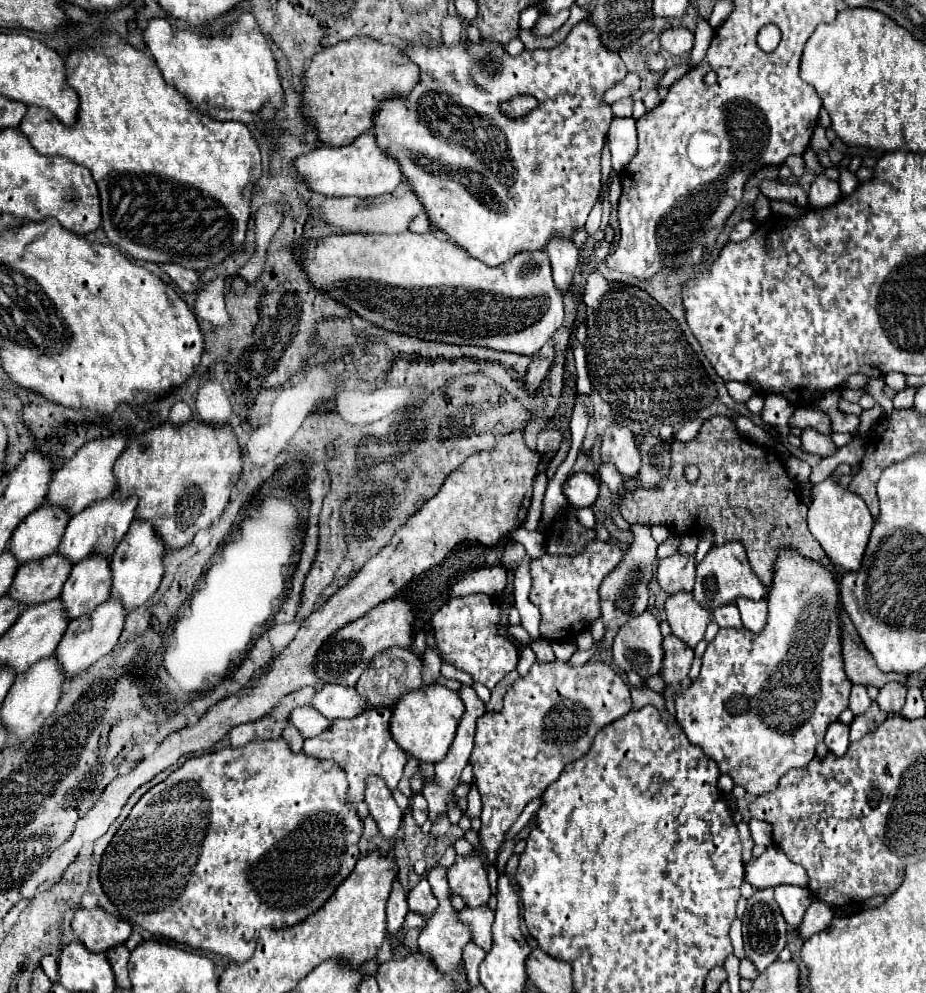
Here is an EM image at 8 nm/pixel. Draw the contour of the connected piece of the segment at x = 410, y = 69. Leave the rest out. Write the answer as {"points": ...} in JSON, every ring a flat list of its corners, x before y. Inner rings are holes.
{"points":[[355,37,315,53,303,73,303,119,315,127,323,145,343,147,373,125,373,113,385,97,401,95,413,89,419,79,415,63,393,45,383,45,371,37]]}

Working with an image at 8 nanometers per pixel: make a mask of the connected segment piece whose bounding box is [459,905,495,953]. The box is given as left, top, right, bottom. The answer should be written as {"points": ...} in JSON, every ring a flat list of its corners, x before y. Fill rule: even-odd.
{"points":[[487,905,477,907,477,909,467,907,467,909,463,909,459,913,459,919,471,927,473,941,483,951,487,951,487,953,491,949,491,925,493,925,493,917,495,917,495,913]]}

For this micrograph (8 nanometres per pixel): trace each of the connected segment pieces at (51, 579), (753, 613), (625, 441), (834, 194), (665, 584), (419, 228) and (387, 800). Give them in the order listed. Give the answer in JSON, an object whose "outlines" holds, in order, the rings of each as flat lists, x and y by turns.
{"outlines":[[[53,553,41,561,29,561,17,569,7,595,25,607,51,601,61,595,61,585,67,581,69,573,71,565,61,553]],[[741,597,741,599,737,599,735,605,741,613,741,621,743,621,745,629,749,629,753,633,763,631,765,621,767,621,767,601,765,599,749,601,747,597]],[[613,423,601,439,601,461,615,463,623,477,633,477,641,469,641,455,627,427]],[[817,175,815,181,811,183,811,189,809,189,809,205,829,207,839,197,841,197,841,191,839,191,839,183,837,181,833,181,833,179,825,177,825,175]],[[677,553,659,559,657,581,661,589,669,595,679,593,679,591,691,591,693,581,695,581,695,555]],[[419,213,411,223,409,223,409,229,415,231,415,233,439,233,435,229,429,227,429,221,425,219,425,213]],[[369,777,369,785,365,787,365,801,369,805,369,813,379,825,379,831,385,837,393,837,401,825,403,811,397,807,391,789,385,789,385,781,381,781,381,777]]]}

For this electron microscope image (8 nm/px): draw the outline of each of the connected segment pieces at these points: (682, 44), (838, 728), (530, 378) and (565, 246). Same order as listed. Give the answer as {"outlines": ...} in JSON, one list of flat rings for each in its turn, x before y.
{"outlines":[[[671,27,661,33,661,47,667,49,671,55,683,55,693,49,694,33,687,27]],[[835,721,833,725,829,725,827,735,825,735,825,743,831,753,841,757,849,747,849,725,845,725,841,721]],[[533,357,533,361,529,363,525,375,523,375,523,385,529,393,539,391,539,387,543,385,543,381,547,379,549,371,551,371,551,361,543,359,543,357]],[[549,241,549,249,545,249,551,259,553,279,557,289,565,295,571,289,571,277,575,273,579,251,573,241]]]}

